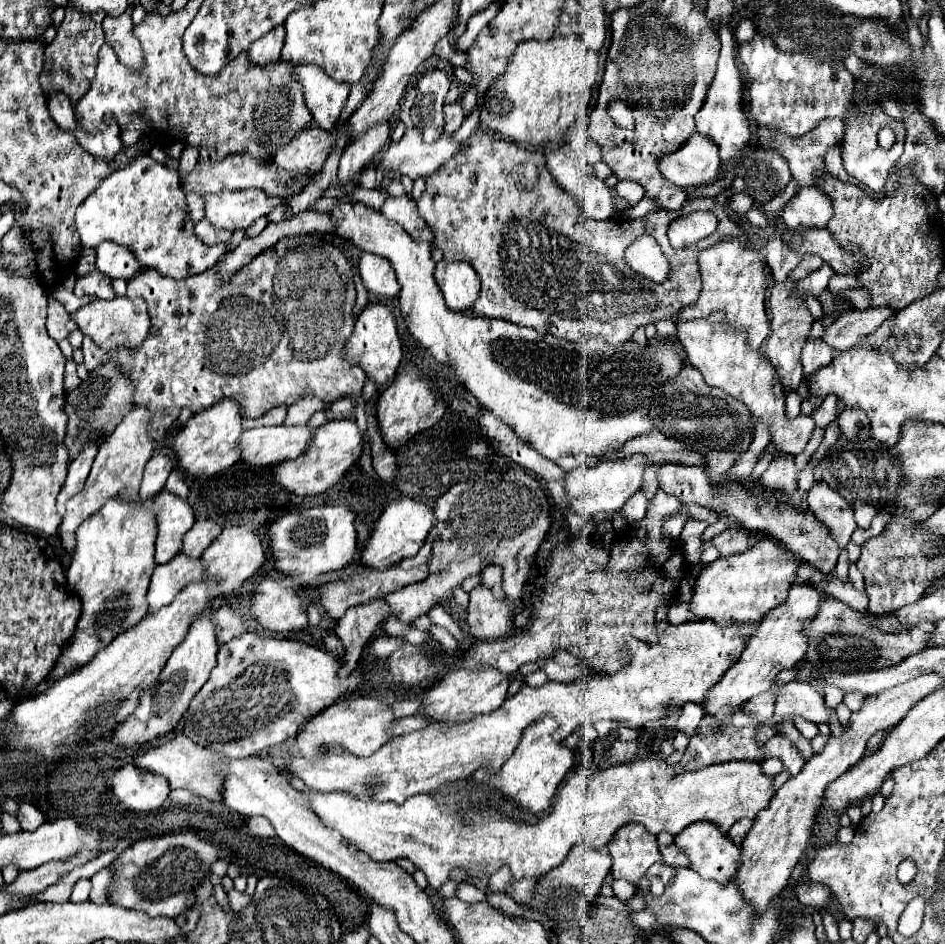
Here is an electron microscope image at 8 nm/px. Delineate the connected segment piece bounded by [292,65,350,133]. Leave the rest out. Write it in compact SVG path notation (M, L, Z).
M298 65L294 67L292 77L302 85L304 101L314 123L332 133L338 113L350 93L350 85L334 81L316 65Z

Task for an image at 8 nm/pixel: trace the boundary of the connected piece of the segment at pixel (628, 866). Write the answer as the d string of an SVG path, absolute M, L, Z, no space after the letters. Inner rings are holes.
M638 823L618 829L608 845L608 853L614 861L610 869L612 879L626 879L632 885L638 885L652 863L662 861L656 837Z

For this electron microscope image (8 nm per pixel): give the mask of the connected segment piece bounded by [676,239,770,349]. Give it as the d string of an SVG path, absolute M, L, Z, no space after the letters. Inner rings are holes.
M728 239L728 241L712 245L710 249L704 249L698 255L698 265L700 265L700 277L702 277L702 293L694 305L688 305L682 309L676 321L708 317L710 311L724 311L728 315L728 321L734 327L748 329L750 347L760 349L762 341L766 339L770 331L766 307L764 307L766 289L768 289L768 267L760 251L752 249L748 243L742 245L740 239Z

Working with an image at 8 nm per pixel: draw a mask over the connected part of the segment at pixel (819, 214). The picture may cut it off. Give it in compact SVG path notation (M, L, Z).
M802 187L784 207L782 219L788 229L814 227L822 229L832 217L832 203L818 187Z

